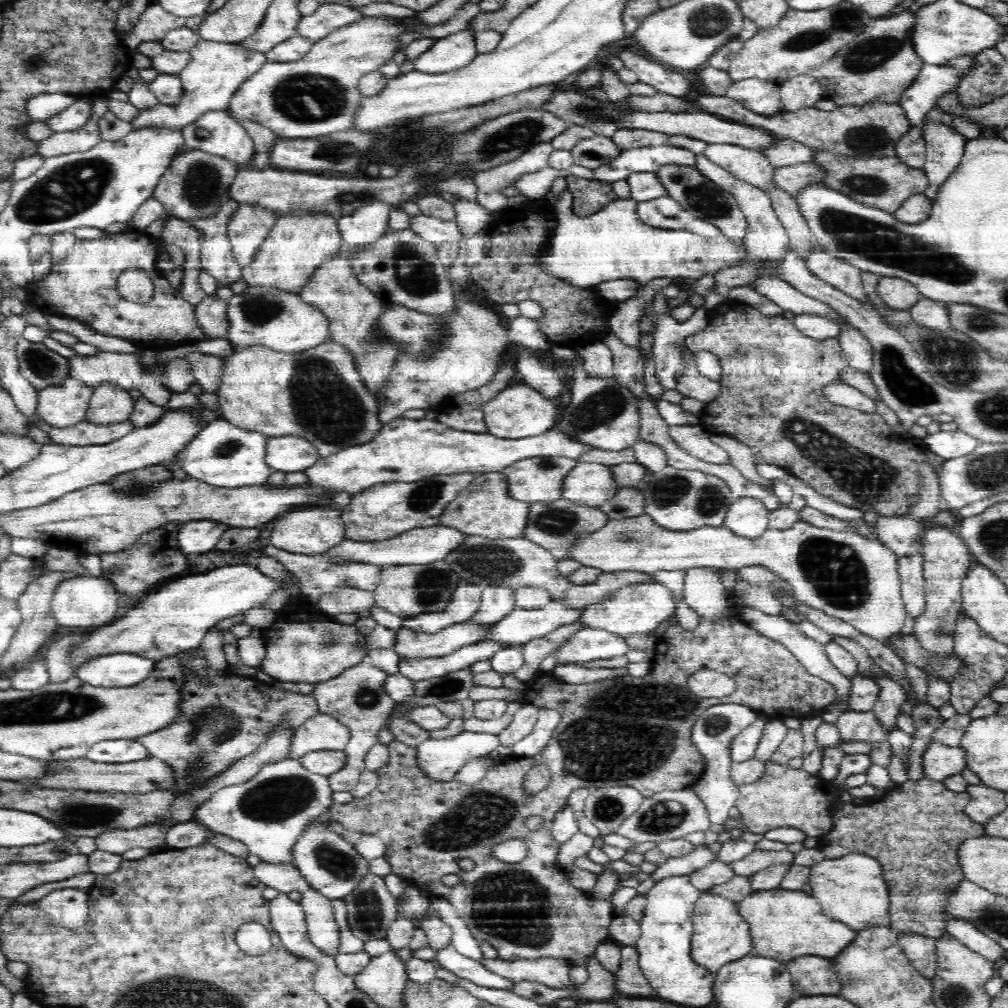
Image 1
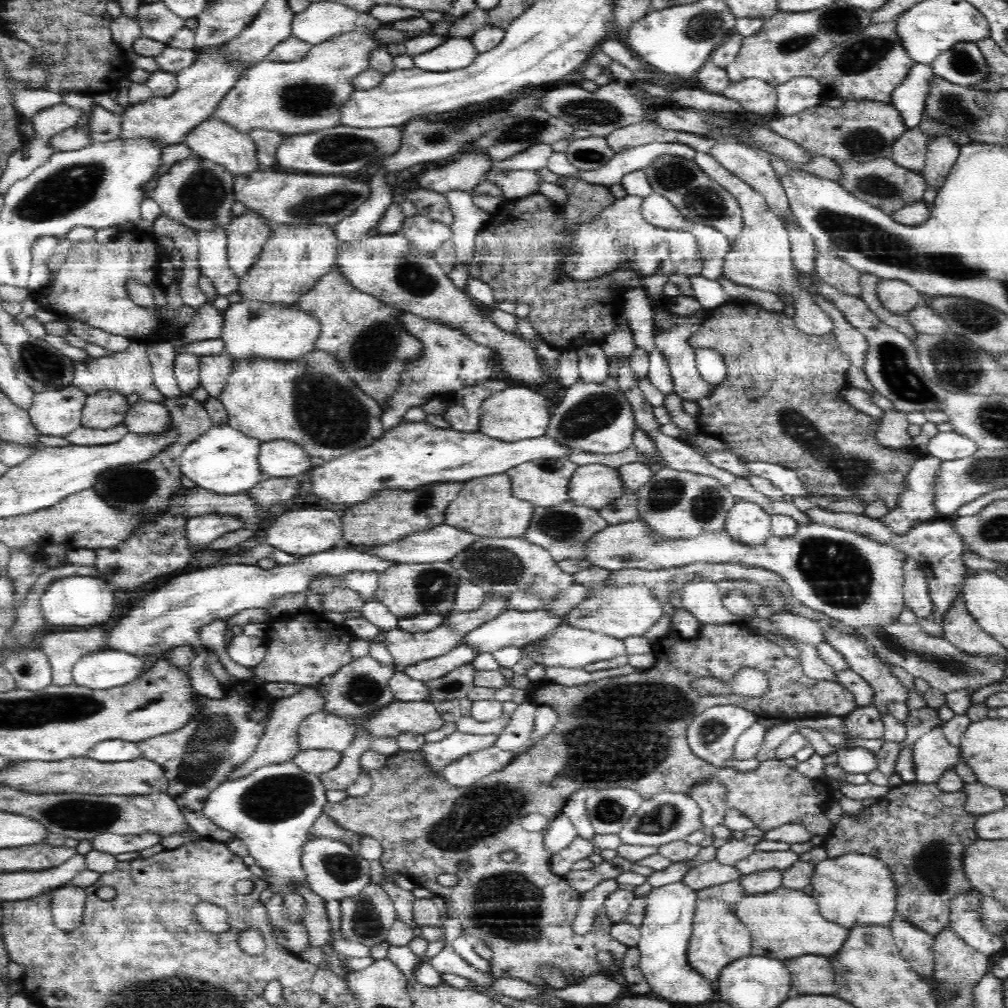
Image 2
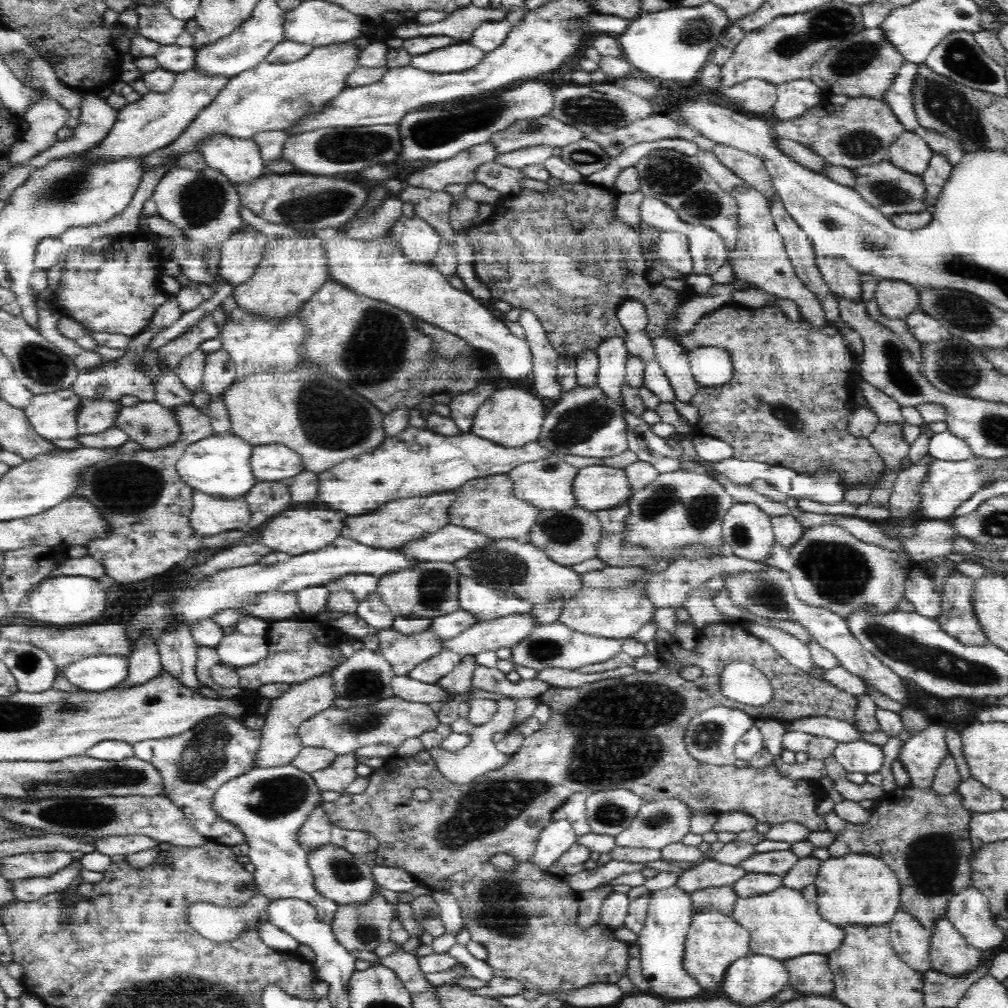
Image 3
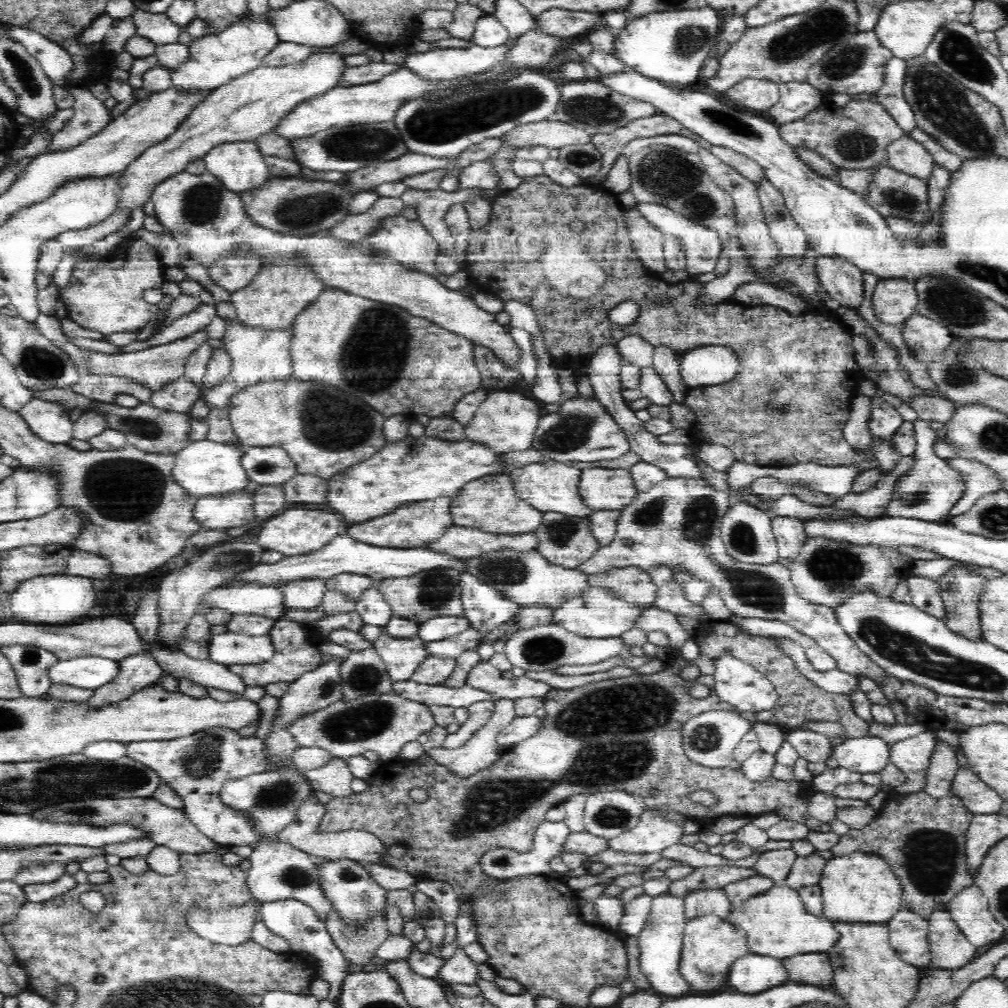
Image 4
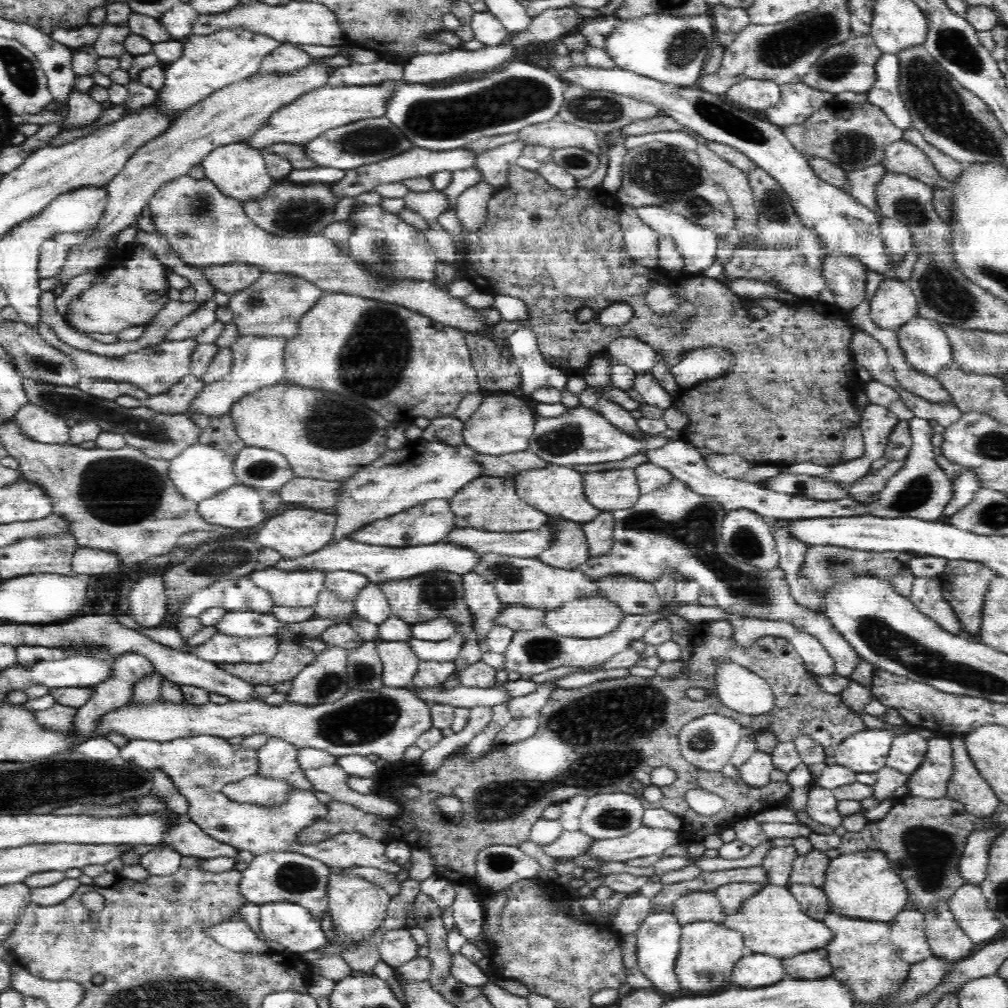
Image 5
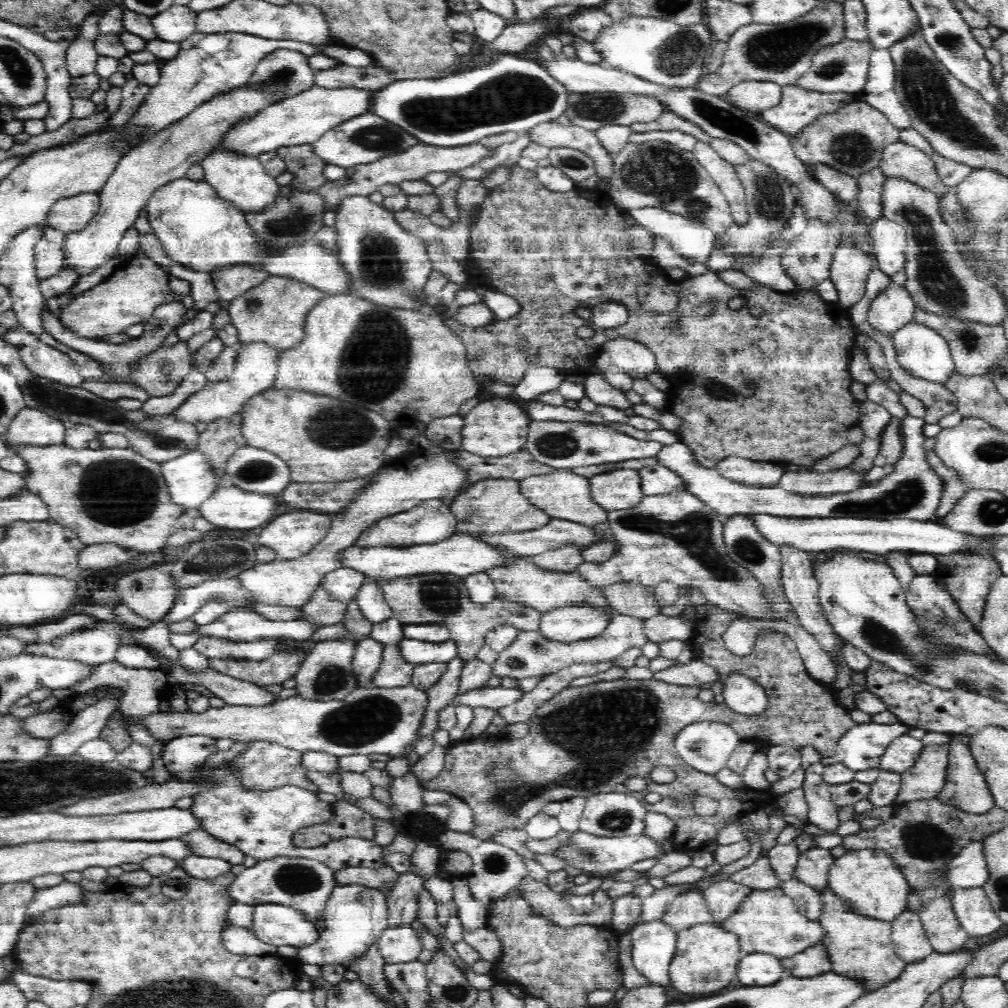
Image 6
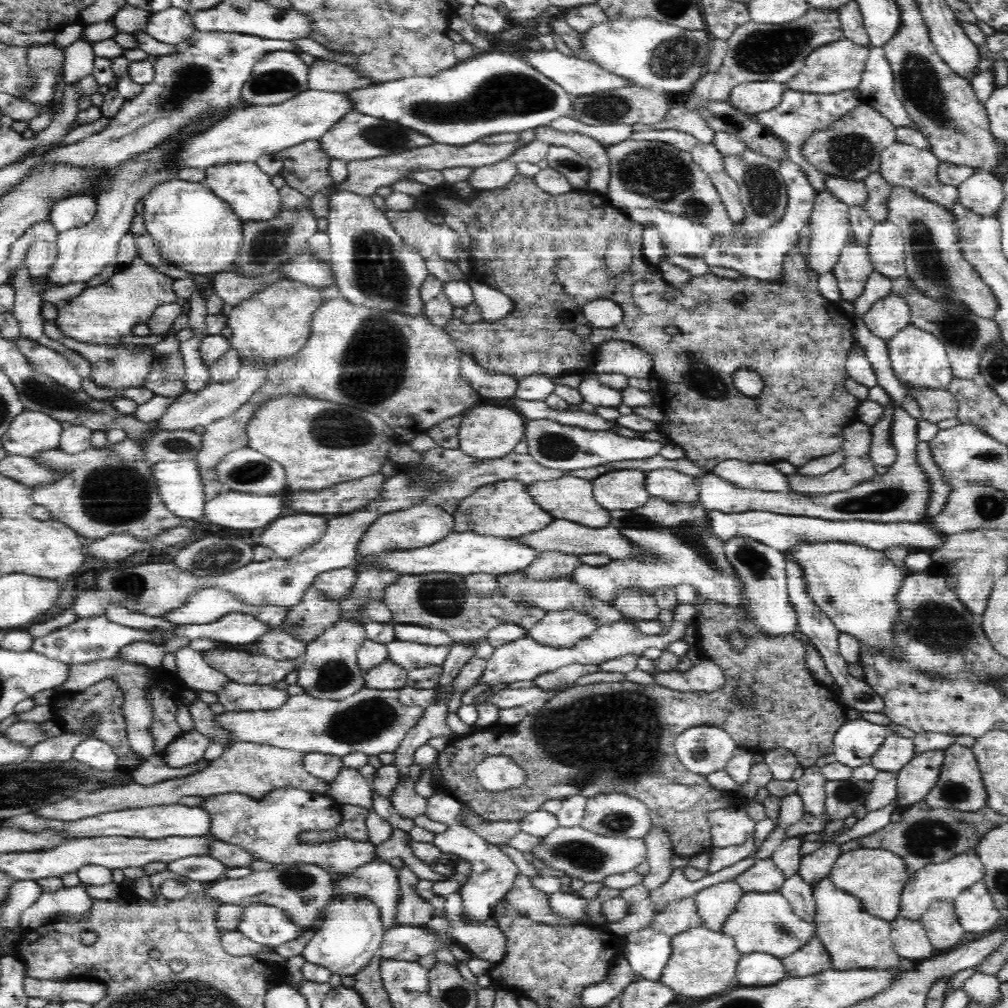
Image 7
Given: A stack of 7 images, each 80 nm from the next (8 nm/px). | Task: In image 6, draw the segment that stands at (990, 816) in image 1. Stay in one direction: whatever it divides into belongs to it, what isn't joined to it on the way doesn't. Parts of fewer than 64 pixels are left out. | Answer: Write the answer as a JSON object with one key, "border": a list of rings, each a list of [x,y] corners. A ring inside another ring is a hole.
{"border":[[[956,737],[949,743],[949,767],[947,768],[947,783],[943,792],[936,796],[940,802],[956,807],[974,815],[986,814],[995,808],[995,798],[988,789],[984,776],[980,773],[968,745],[959,742]]]}

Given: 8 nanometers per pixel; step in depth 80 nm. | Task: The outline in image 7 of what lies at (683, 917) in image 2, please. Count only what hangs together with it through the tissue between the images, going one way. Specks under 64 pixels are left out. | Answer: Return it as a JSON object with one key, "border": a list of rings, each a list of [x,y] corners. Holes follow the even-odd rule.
{"border":[[[650,926],[629,932],[623,943],[625,959],[642,979],[659,981],[672,954],[672,936]]]}

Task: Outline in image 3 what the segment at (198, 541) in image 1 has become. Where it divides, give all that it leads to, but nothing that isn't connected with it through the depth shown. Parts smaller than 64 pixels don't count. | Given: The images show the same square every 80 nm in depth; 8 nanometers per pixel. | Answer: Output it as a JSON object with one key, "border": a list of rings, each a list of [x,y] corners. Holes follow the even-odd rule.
{"border":[[[192,489],[190,525],[192,535],[205,536],[244,529],[250,520],[248,503],[242,498],[224,498]]]}

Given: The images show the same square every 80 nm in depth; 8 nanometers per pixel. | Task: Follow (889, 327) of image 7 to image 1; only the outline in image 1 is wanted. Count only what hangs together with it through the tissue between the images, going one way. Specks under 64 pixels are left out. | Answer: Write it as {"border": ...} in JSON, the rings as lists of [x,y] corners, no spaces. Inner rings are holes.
{"border":[[[881,275],[877,294],[884,304],[898,310],[907,310],[924,298],[919,287],[902,278]]]}

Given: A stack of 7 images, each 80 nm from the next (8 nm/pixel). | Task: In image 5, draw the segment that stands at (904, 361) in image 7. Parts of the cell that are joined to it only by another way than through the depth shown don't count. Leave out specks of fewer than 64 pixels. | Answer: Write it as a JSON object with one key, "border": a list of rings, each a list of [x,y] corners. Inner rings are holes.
{"border":[[[916,316],[895,333],[908,365],[934,379],[952,362],[951,342],[936,321]]]}

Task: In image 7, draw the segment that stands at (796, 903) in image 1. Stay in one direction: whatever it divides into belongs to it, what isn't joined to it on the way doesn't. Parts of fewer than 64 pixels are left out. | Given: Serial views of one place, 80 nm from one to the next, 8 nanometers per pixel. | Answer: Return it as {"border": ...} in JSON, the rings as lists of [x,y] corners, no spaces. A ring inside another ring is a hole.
{"border":[[[781,891],[745,892],[720,931],[735,940],[738,952],[766,952],[779,959],[799,951],[810,939],[816,938],[814,922],[806,922],[794,914]]]}

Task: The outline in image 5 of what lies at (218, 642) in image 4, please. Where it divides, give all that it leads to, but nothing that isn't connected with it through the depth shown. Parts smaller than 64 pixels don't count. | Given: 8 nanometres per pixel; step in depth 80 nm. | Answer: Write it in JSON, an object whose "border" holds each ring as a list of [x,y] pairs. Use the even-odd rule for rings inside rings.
{"border":[[[216,633],[204,644],[196,647],[195,654],[214,663],[259,663],[272,660],[278,650],[278,638],[275,636],[228,636]]]}

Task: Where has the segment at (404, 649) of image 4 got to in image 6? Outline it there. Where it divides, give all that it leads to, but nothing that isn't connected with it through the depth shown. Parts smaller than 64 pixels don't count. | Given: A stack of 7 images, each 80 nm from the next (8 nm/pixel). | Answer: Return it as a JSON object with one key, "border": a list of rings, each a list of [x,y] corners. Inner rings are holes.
{"border":[[[384,644],[382,664],[372,677],[372,687],[392,688],[411,684],[415,665],[401,657],[397,645]]]}

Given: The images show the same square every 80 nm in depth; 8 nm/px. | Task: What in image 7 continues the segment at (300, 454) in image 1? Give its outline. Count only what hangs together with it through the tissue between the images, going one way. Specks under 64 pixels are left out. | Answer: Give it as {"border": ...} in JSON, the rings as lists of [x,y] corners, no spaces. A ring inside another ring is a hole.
{"border":[[[250,446],[229,452],[216,463],[215,473],[227,491],[265,495],[288,488],[283,465]]]}

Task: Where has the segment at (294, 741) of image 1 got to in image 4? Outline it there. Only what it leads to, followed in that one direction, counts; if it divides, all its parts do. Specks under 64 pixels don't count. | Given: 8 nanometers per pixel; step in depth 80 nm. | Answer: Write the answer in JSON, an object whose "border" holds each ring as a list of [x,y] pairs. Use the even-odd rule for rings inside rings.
{"border":[[[394,690],[387,693],[364,694],[364,696],[357,696],[355,699],[347,701],[338,701],[331,704],[330,707],[311,712],[308,716],[300,718],[296,724],[292,724],[288,731],[299,741],[300,747],[316,745],[338,758],[358,756],[368,752],[368,750],[373,750],[378,754],[380,761],[386,763],[400,758],[399,755],[404,744],[417,740],[418,736],[436,726],[436,718],[432,716],[428,707],[428,705],[410,700]]]}

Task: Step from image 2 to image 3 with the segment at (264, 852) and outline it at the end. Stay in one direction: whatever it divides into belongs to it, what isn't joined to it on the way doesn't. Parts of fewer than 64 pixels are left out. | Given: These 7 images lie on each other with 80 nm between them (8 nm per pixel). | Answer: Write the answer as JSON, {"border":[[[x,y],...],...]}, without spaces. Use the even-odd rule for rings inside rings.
{"border":[[[290,763],[256,767],[243,776],[228,780],[213,796],[211,806],[216,815],[236,825],[246,836],[250,864],[255,866],[252,883],[258,895],[271,901],[280,898],[305,900],[317,911],[321,922],[332,926],[339,904],[316,891],[312,869],[308,867],[309,850],[298,843],[297,837],[307,817],[321,807],[321,794],[312,774]]]}

